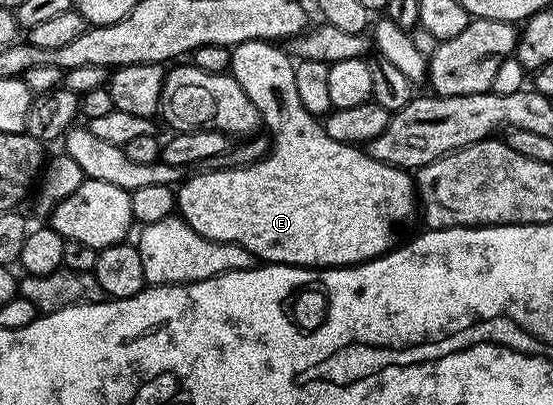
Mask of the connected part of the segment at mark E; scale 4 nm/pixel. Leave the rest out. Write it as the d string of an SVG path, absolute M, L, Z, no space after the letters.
M256 39L255 41L241 43L238 47L232 48L231 51L231 74L233 78L239 81L243 93L247 93L247 97L251 97L251 105L255 105L255 109L259 109L262 124L266 128L269 126L267 128L268 134L271 136L269 154L249 167L228 167L218 171L198 170L196 174L201 178L201 207L205 207L205 211L201 211L201 207L185 207L180 211L180 214L191 225L191 229L195 229L195 233L220 243L234 243L240 247L245 247L254 257L266 264L287 263L295 267L324 269L326 267L352 267L355 263L366 263L368 259L377 259L385 252L393 250L398 242L397 230L412 215L415 215L414 176L406 168L392 167L383 161L375 161L369 155L368 150L362 149L360 146L348 147L346 143L331 141L331 137L327 137L325 132L324 122L318 116L307 113L307 109L303 109L303 101L299 101L299 93L295 86L295 73L293 72L295 63L290 52L285 49L280 51L277 47L280 46L276 42Z

